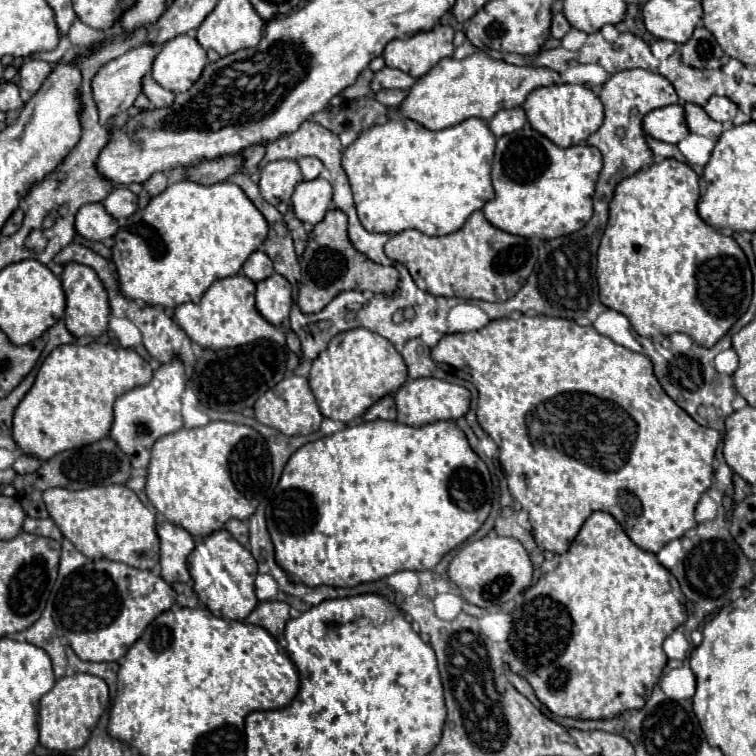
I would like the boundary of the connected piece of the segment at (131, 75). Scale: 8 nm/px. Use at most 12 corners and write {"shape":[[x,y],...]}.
{"shape":[[142,44],[92,78],[100,124],[142,92],[156,50]]}

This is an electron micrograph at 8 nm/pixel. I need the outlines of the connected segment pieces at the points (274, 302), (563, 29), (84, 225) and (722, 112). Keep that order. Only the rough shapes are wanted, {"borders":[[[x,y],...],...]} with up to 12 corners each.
{"borders":[[[290,282],[256,284],[256,310],[280,328],[290,314]],[[554,12],[550,32],[562,40],[570,32],[570,24],[562,12]],[[98,202],[78,210],[74,228],[82,238],[102,242],[118,222]],[[710,96],[702,108],[712,120],[730,122],[738,112],[732,100]]]}

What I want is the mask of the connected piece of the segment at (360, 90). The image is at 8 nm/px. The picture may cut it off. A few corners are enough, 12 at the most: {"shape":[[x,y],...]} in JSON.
{"shape":[[370,68],[342,92],[346,100],[368,96],[372,72]]}

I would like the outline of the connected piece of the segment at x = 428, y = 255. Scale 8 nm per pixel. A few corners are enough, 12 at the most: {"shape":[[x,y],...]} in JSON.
{"shape":[[476,210],[454,234],[390,236],[384,250],[432,296],[506,302],[532,240]]}

